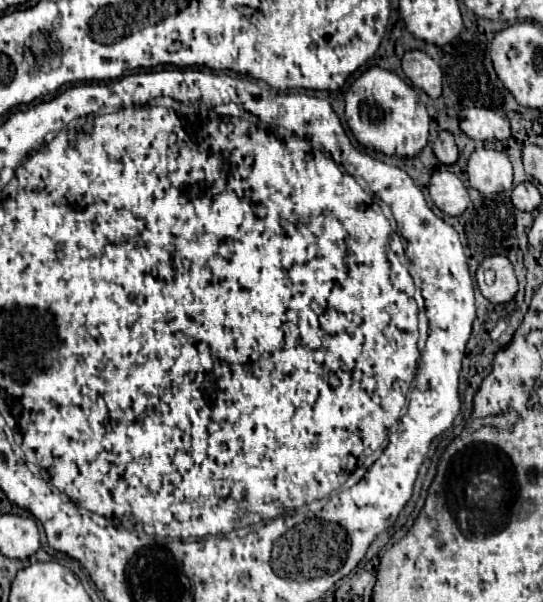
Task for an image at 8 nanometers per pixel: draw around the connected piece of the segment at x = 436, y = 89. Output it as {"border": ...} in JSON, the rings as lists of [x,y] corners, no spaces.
{"border":[[[412,49],[402,57],[402,71],[412,81],[414,87],[422,89],[428,97],[436,99],[442,93],[442,71],[436,61],[424,51]]]}

